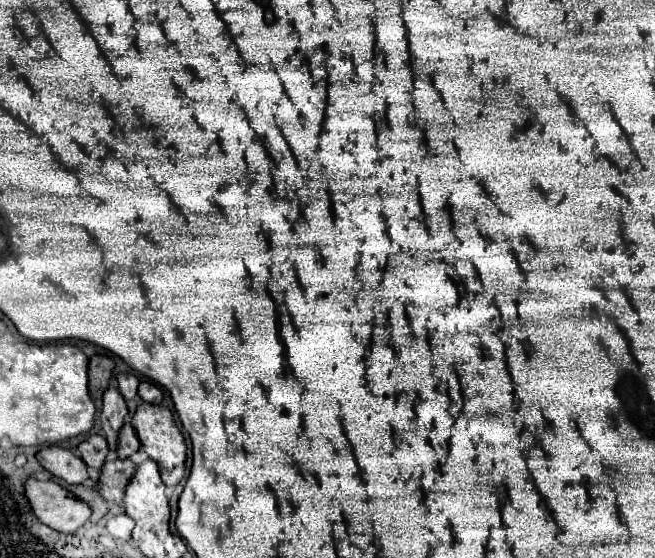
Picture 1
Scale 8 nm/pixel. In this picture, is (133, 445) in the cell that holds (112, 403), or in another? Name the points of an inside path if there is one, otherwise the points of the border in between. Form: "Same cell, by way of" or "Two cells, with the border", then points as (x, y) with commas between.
Two cells, with the border (115, 456), (115, 453), (118, 450), (118, 437), (120, 431), (123, 429), (124, 423), (127, 422)

